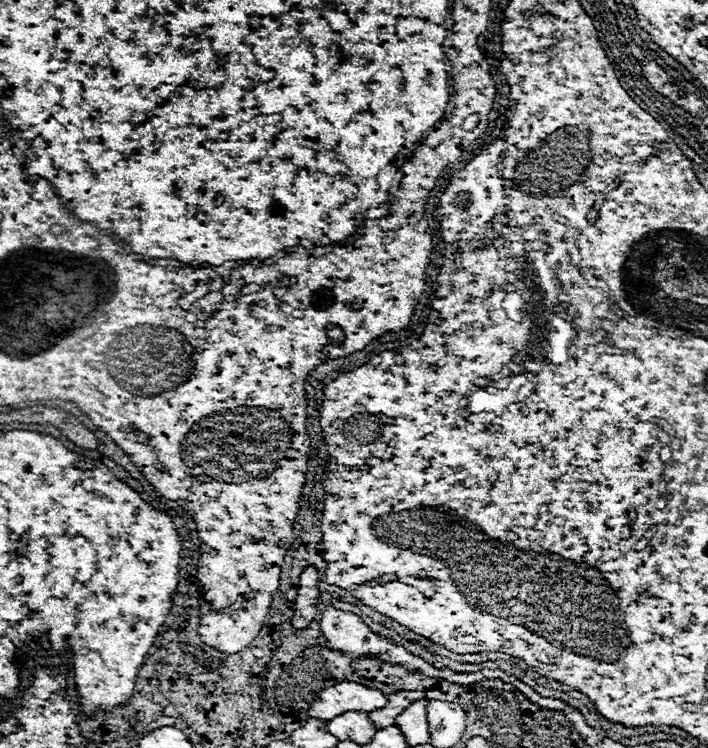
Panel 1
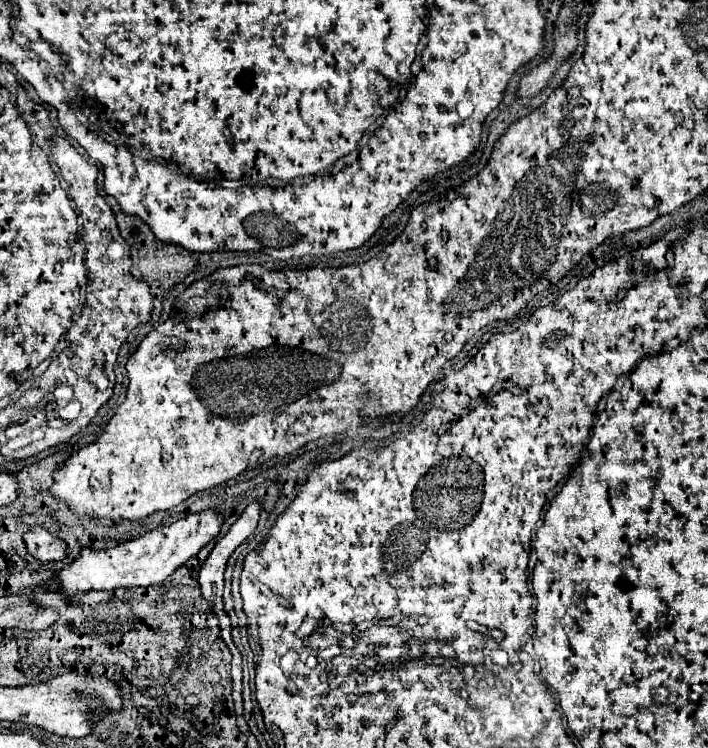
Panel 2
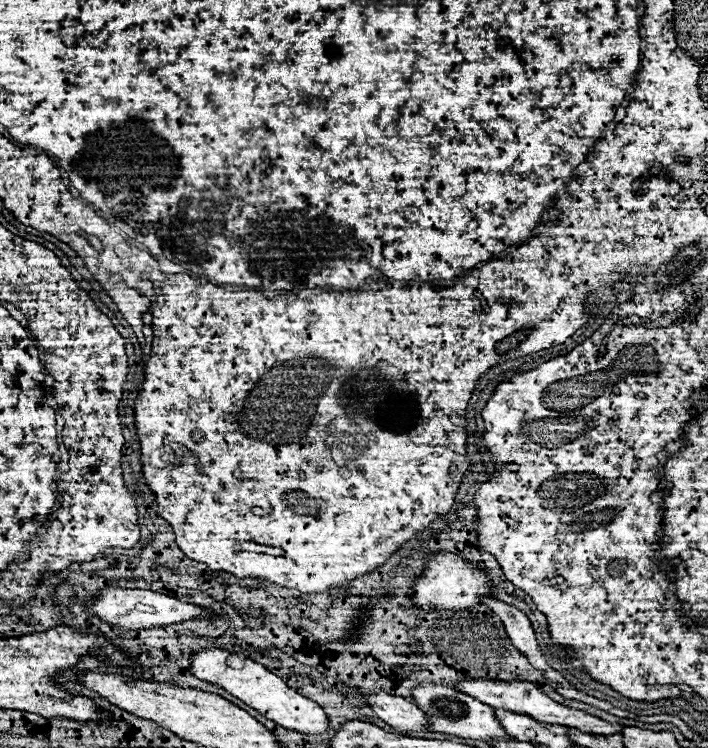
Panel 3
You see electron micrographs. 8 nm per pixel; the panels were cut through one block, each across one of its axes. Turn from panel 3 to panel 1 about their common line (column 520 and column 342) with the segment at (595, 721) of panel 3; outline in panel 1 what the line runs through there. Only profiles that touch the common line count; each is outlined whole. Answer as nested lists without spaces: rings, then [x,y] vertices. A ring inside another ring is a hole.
[[[340,682],[336,686],[324,688],[318,698],[308,708],[308,718],[318,720],[332,720],[336,714],[344,714],[348,710],[356,712],[374,712],[378,708],[384,708],[388,698],[378,692],[370,690],[356,682]]]

